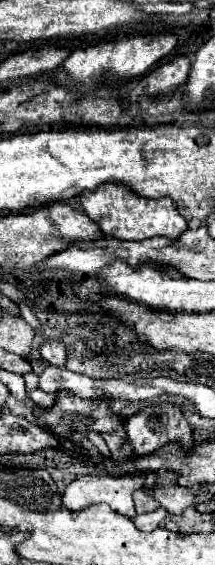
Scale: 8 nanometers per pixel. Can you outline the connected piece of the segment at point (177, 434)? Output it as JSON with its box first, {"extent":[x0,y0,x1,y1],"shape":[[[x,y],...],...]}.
{"extent":[126,402,194,456],"shape":[[[170,402],[154,404],[130,416],[126,426],[126,440],[136,456],[152,454],[170,442],[182,444],[186,450],[194,446],[192,428],[182,416],[180,408]]]}

